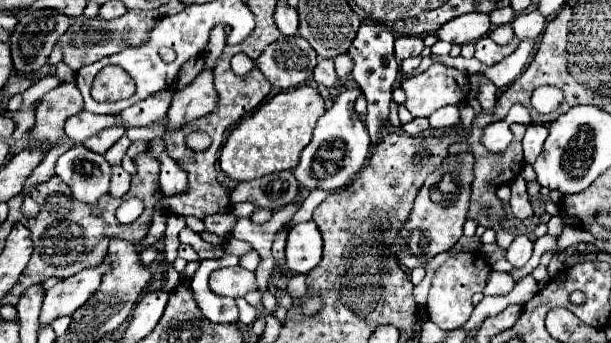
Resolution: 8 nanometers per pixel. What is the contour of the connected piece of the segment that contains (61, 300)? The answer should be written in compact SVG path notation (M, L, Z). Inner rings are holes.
M108 262L80 270L78 274L60 280L54 288L50 288L44 296L42 312L40 312L40 324L52 324L58 316L74 314L100 286L100 276L108 270Z

